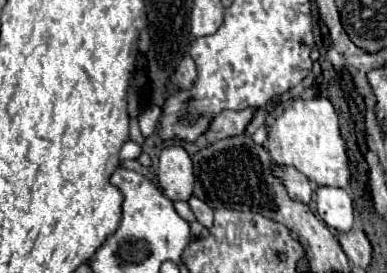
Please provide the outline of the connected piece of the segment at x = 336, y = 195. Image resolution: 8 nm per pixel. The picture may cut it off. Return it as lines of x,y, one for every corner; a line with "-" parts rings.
319,186
317,188
317,214
327,226
339,232
347,232
355,224
353,202
351,202
351,196
343,188

